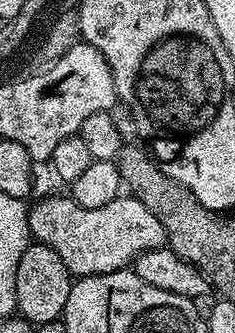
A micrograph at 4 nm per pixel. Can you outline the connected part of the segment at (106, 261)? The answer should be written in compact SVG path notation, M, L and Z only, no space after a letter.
M67 195L47 197L44 201L30 206L27 218L32 238L38 244L47 245L53 251L57 251L57 255L61 255L61 263L65 263L65 267L75 279L115 273L118 269L128 268L145 251L161 249L167 245L165 227L157 219L157 215L153 215L153 211L145 207L145 203L130 195L120 195L117 199L113 199L113 203L105 203L105 207L88 209L82 209Z

